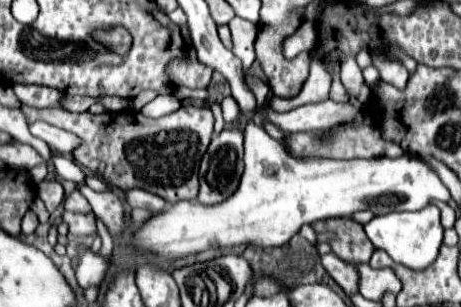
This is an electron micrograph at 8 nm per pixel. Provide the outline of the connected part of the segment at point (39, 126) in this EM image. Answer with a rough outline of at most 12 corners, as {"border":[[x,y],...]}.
{"border":[[43,123],[29,129],[63,155],[81,145],[77,135]]}

